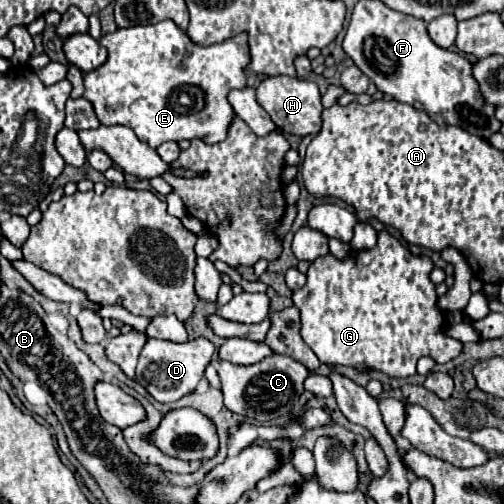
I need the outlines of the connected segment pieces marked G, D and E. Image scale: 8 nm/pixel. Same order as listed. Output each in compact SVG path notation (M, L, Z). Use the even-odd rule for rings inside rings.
M387 230L377 234L377 244L369 250L351 250L343 260L327 254L315 260L307 270L307 284L293 292L293 304L301 310L301 336L323 364L337 366L371 366L391 378L407 378L415 374L417 360L431 356L437 364L451 362L463 352L463 342L447 334L447 312L437 304L435 284L429 274L433 260L429 256L413 256Z
M151 338L151 340L147 340L147 344L143 346L141 356L139 356L137 382L159 402L179 400L197 388L207 364L211 362L213 352L215 352L215 346L207 338L187 340L183 344Z
M163 20L151 26L115 30L101 36L99 44L107 48L107 60L103 66L83 76L83 96L93 104L101 124L131 126L137 132L137 138L141 142L147 142L151 148L159 148L169 140L191 140L199 136L205 142L219 142L227 136L227 126L235 116L231 104L227 102L227 94L233 88L243 88L247 82L245 66L249 62L249 48L245 34L239 34L221 44L197 46L183 30L175 26L175 22Z

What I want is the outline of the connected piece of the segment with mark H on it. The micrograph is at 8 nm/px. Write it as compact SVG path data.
M291 76L265 78L257 86L257 102L265 108L265 112L271 116L271 120L277 124L277 128L285 134L305 136L305 134L317 134L321 130L323 106L319 100L319 88L311 80L291 78Z

